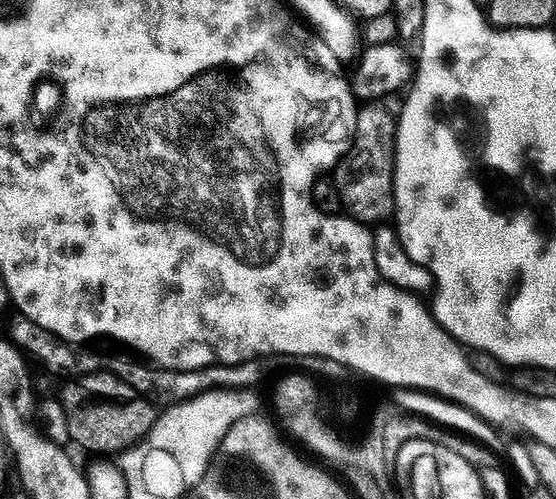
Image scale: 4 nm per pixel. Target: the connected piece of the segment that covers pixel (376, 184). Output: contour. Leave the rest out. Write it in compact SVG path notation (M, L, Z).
M365 103L357 110L353 144L335 166L344 212L362 223L385 223L393 211L393 156L397 154L397 117L385 103Z

